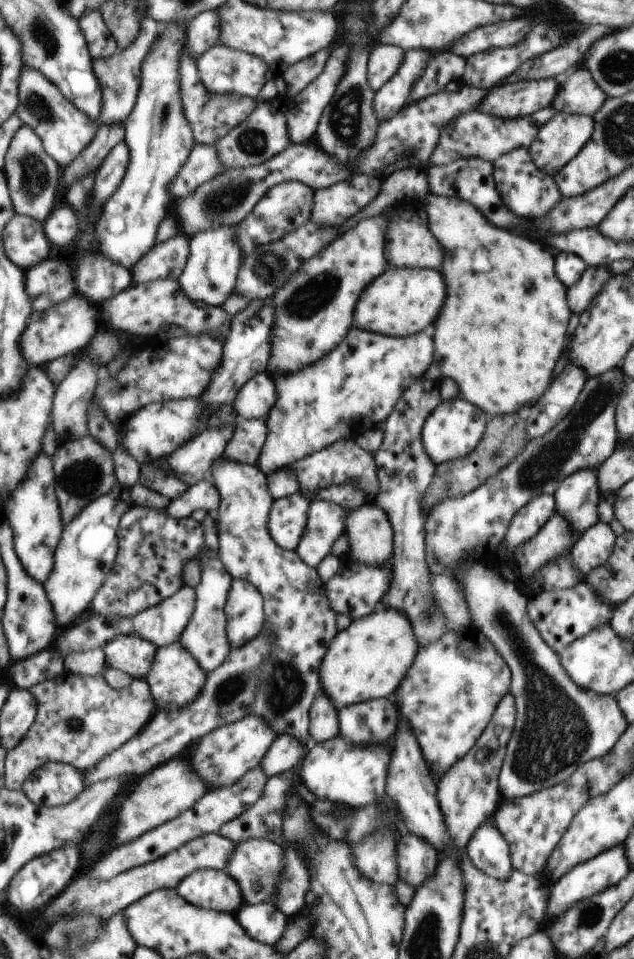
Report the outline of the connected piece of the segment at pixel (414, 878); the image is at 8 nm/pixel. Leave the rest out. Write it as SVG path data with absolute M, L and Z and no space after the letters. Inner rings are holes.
M404 834L397 842L397 869L400 880L412 888L420 888L438 866L434 848L414 834Z

